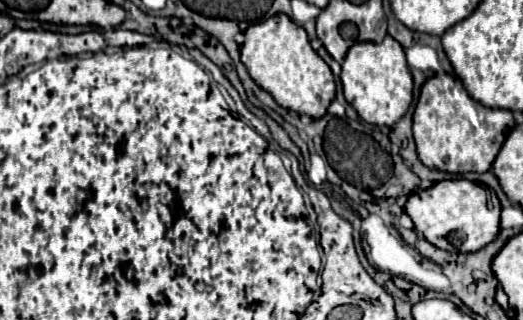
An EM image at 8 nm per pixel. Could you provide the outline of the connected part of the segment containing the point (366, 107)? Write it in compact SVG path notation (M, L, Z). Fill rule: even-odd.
M389 35L381 43L351 45L341 65L341 83L347 103L353 105L361 119L373 125L397 123L413 99L413 79L405 61L403 47Z

